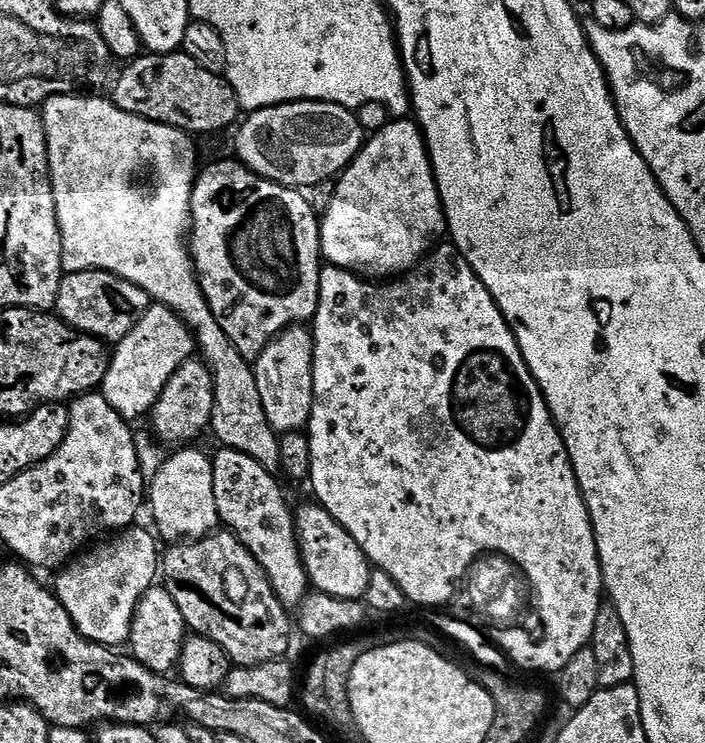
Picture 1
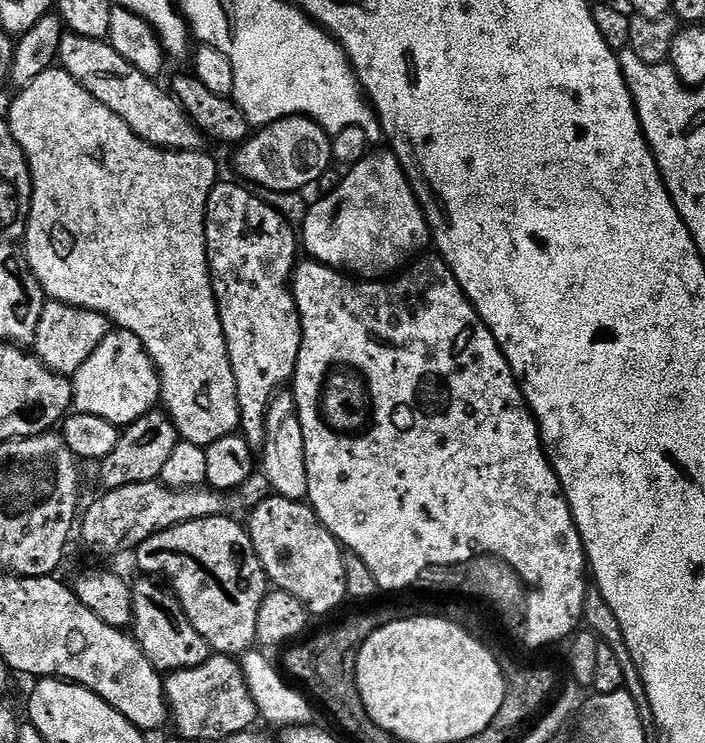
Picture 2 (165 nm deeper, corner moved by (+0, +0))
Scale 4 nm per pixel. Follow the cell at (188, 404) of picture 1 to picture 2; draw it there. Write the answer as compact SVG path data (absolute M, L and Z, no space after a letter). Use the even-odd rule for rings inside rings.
M153 410L146 413L121 431L118 446L110 450L106 459L99 461L100 480L105 484L103 487L111 490L151 480L159 481L166 461L170 459L170 454L174 454L179 443L181 443L180 432L167 412Z

